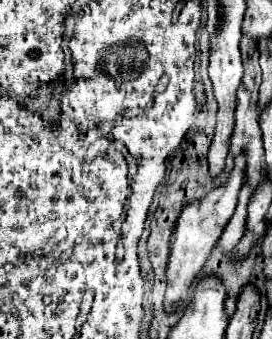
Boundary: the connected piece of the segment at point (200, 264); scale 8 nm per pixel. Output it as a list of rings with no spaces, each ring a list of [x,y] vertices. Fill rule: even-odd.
[[[239,156],[235,160],[235,170],[229,174],[229,180],[223,186],[213,188],[203,200],[191,202],[189,206],[183,208],[183,212],[181,212],[181,216],[177,220],[175,238],[173,238],[173,244],[171,244],[171,256],[169,256],[169,264],[167,264],[165,306],[177,306],[177,304],[187,302],[189,288],[191,288],[193,280],[205,268],[205,262],[207,262],[215,242],[219,240],[219,236],[223,234],[227,222],[231,220],[231,216],[235,212],[237,196],[239,196],[241,182],[243,182],[243,166],[245,166],[243,156]]]

